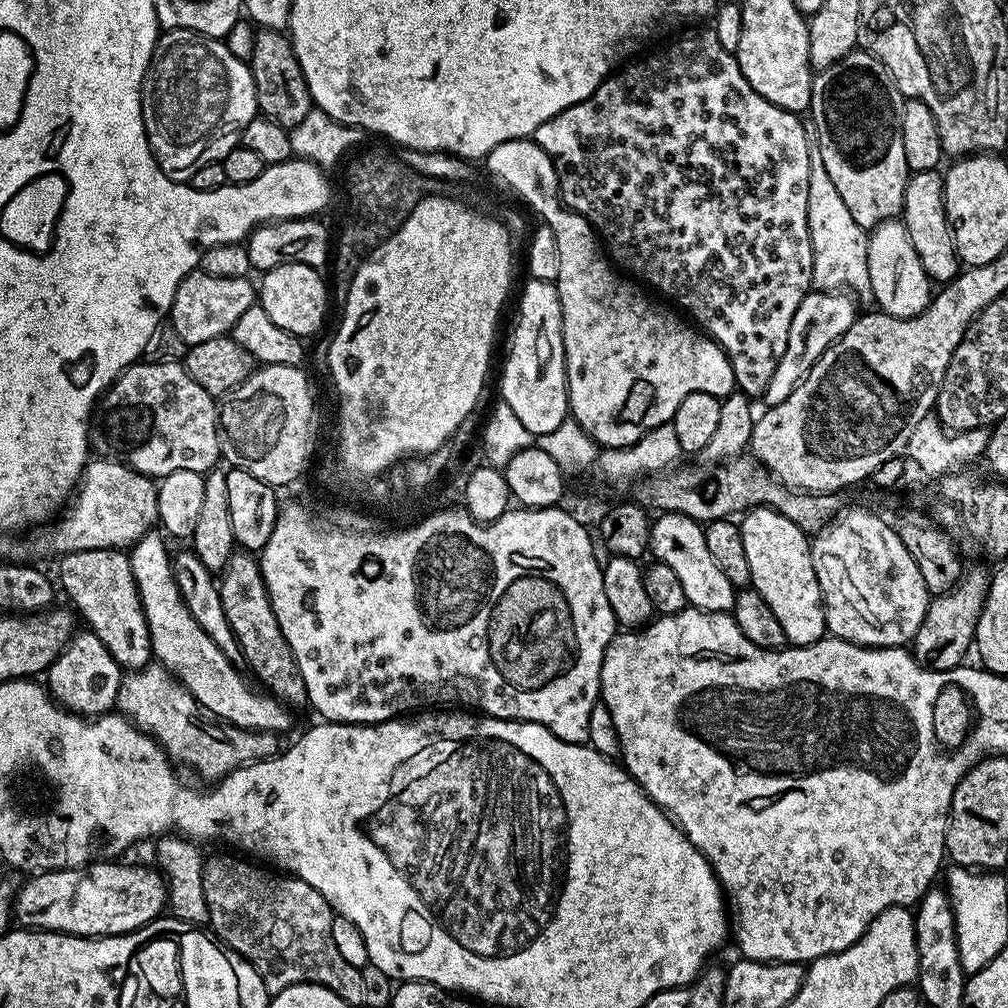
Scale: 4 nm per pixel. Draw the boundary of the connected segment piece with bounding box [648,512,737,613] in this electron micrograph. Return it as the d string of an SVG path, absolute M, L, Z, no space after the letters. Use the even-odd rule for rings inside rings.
M666 512L657 515L652 522L652 531L648 534L650 552L659 563L670 566L678 579L682 581L682 590L686 590L686 598L693 608L701 608L704 612L731 613L737 589L726 578L726 574L714 562L710 550L706 546L706 534L701 521L692 520L677 512Z

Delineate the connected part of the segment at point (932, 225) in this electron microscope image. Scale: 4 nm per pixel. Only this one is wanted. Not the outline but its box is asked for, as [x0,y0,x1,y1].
[902,171,962,286]

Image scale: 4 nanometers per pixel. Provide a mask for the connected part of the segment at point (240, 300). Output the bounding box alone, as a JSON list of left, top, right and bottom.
[170,270,258,346]

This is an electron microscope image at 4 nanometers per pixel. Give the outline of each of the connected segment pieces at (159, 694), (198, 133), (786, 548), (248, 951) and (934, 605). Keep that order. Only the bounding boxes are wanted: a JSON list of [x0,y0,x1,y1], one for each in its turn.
[[115,662,278,782],[140,28,258,182],[739,508,826,646],[202,855,368,1006],[910,568,990,672]]

